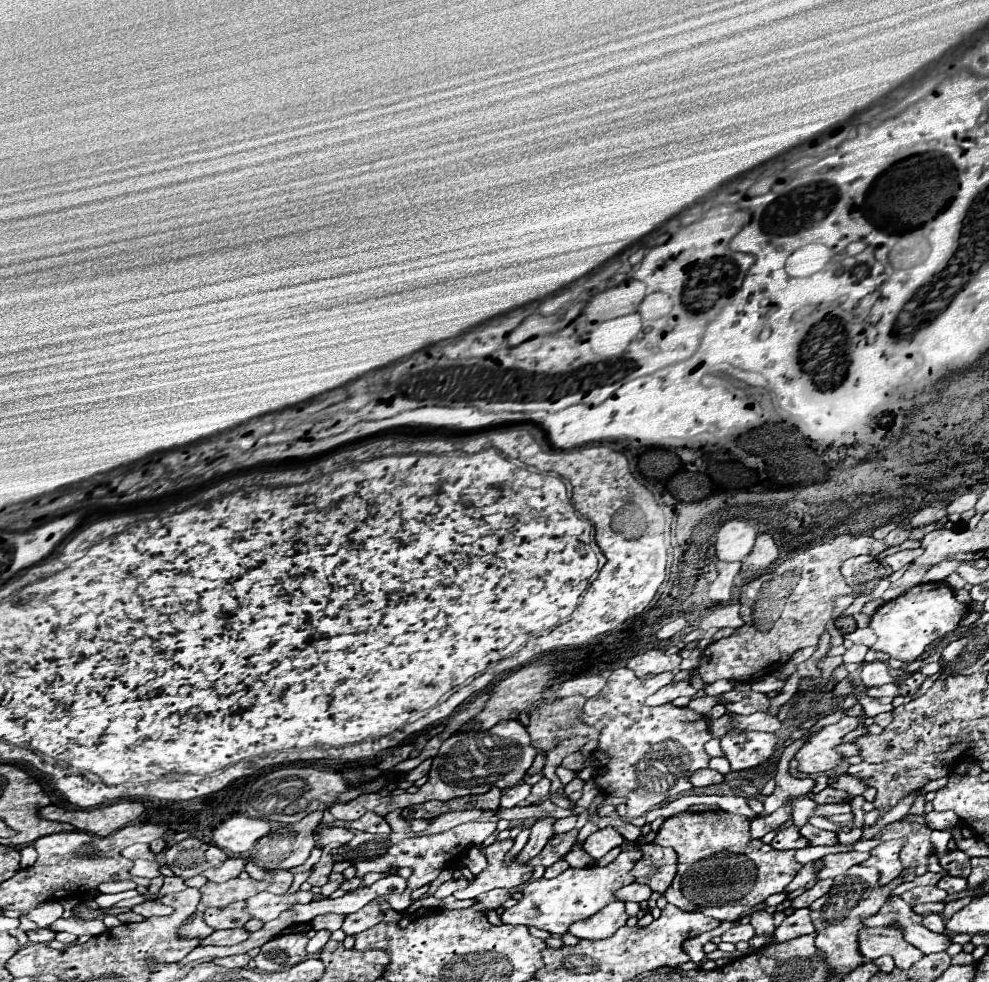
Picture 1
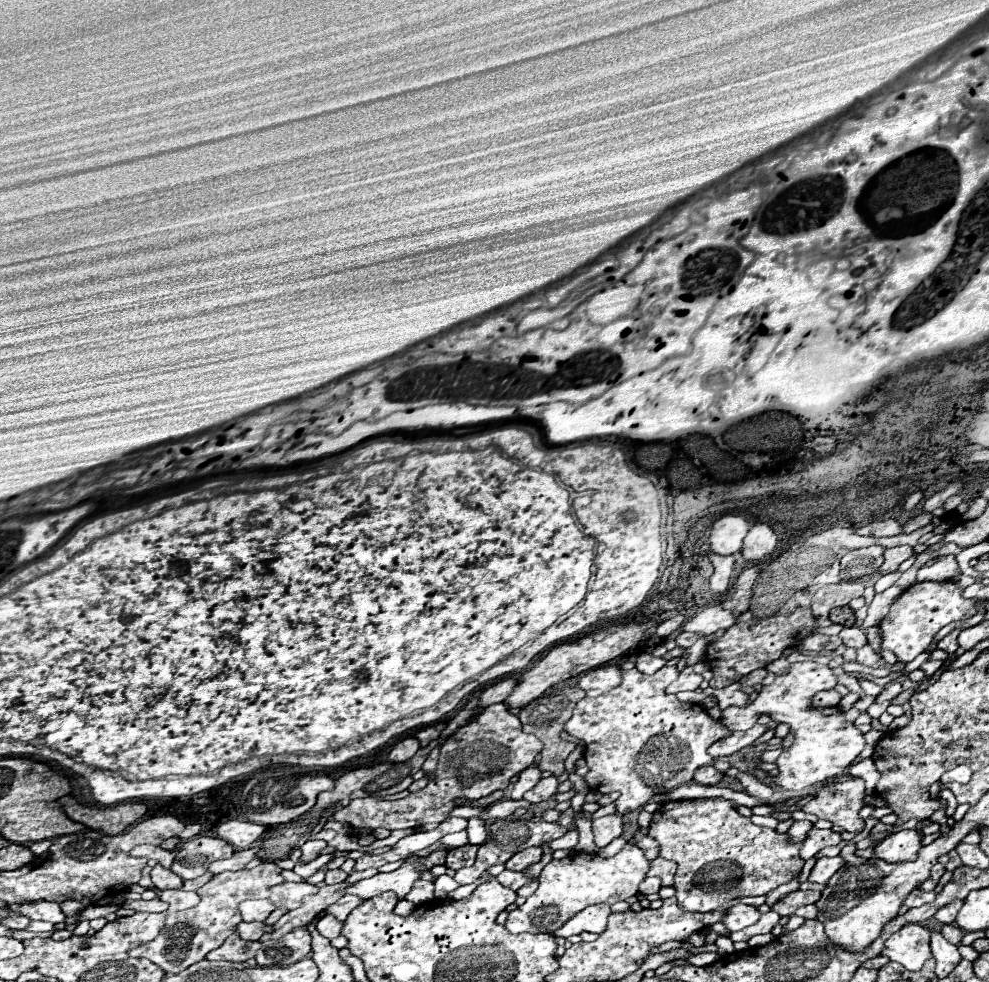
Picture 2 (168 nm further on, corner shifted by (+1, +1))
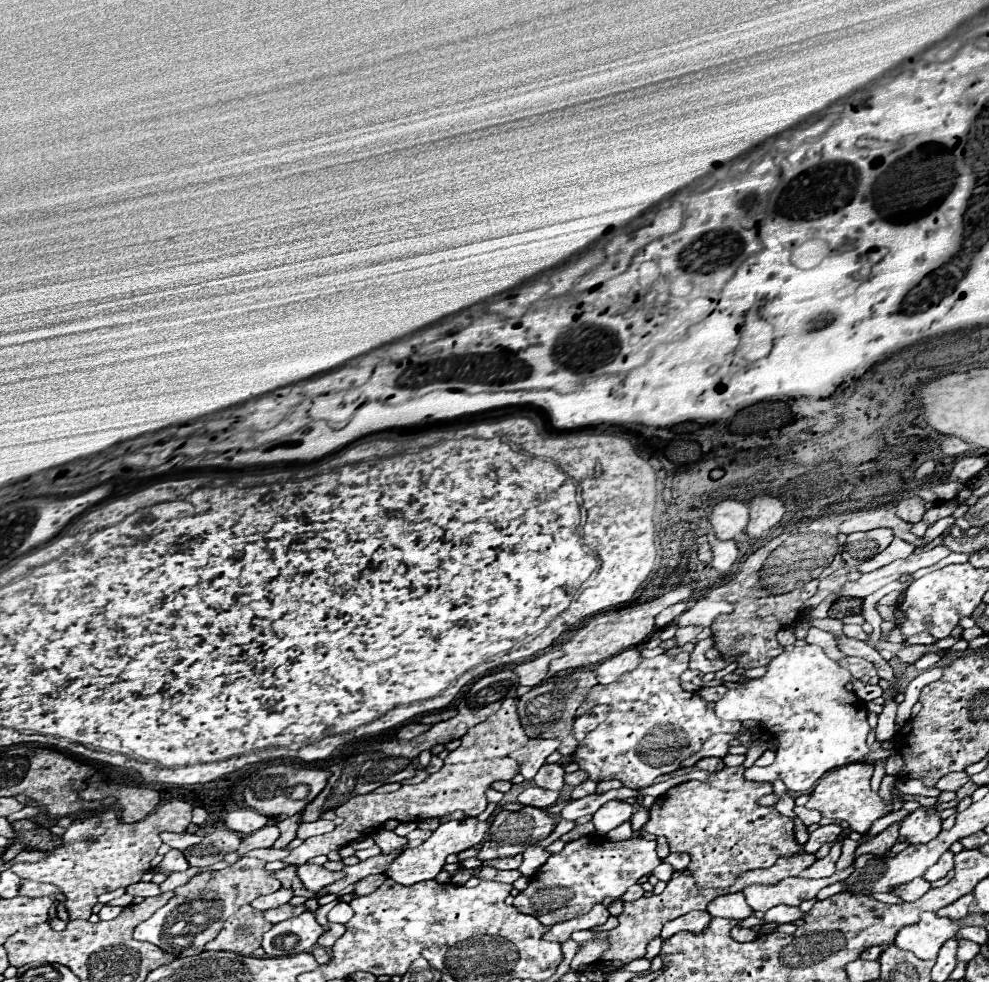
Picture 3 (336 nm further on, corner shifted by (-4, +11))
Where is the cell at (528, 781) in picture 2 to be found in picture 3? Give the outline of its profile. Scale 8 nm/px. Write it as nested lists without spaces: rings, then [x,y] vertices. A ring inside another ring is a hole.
[[[531,739],[527,743],[527,747],[521,749],[521,759],[519,759],[519,769],[521,775],[531,781],[533,775],[539,771],[539,767],[545,763],[545,759],[559,747],[559,743],[555,741],[547,741],[547,739]]]

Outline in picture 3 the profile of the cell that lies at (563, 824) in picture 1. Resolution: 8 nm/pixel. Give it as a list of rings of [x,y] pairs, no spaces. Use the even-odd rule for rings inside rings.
[[[521,807],[519,811],[501,809],[495,813],[495,817],[491,821],[491,827],[483,841],[483,847],[479,851],[479,861],[499,859],[499,857],[515,857],[517,853],[523,853],[529,845],[547,839],[551,835],[553,827],[555,827],[555,819],[545,809],[537,809],[537,807]]]

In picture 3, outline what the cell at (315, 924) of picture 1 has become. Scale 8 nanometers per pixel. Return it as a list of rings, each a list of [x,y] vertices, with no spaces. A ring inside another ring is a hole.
[[[369,875],[369,877],[365,877],[365,879],[361,879],[361,881],[357,881],[355,883],[355,889],[353,889],[353,893],[357,895],[357,897],[361,897],[361,895],[371,895],[381,883],[385,881],[385,875]]]

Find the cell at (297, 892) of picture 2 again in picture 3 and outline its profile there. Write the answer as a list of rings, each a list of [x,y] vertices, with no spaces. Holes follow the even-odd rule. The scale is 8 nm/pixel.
[[[305,863],[305,865],[299,865],[299,867],[297,867],[297,877],[301,879],[301,883],[305,885],[307,891],[319,893],[323,887],[327,887],[327,885],[335,883],[337,879],[341,879],[341,877],[343,877],[343,871],[331,873],[331,871],[327,871],[325,867]]]

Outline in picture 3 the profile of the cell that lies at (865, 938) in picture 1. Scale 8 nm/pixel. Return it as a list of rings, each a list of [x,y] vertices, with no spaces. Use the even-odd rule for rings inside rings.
[[[923,913],[917,923],[903,927],[897,933],[895,945],[903,951],[915,953],[919,959],[937,959],[941,945],[955,937],[957,929],[957,923],[951,919],[941,919],[935,913]]]

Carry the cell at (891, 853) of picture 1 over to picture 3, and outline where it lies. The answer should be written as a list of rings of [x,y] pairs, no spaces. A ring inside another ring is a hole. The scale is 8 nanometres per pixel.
[[[923,807],[913,811],[907,819],[903,819],[899,827],[899,835],[905,837],[905,843],[917,845],[931,841],[941,831],[941,819],[937,813],[927,815]]]

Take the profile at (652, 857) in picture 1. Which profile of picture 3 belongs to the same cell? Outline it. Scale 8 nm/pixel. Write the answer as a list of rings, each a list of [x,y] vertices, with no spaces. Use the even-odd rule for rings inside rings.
[[[669,853],[663,861],[669,863],[675,871],[685,871],[689,865],[689,855],[687,853]]]

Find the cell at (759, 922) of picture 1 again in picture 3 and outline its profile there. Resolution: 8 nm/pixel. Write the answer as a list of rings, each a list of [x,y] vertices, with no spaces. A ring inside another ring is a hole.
[[[729,893],[713,899],[711,907],[707,907],[711,917],[727,917],[727,919],[747,919],[753,915],[753,909],[747,905],[743,893]]]

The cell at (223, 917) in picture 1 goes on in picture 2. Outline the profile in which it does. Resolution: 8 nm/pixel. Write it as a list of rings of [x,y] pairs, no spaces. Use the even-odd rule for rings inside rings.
[[[260,899],[260,901],[242,901],[240,903],[240,913],[244,921],[266,921],[266,917],[274,911],[274,903],[270,903],[268,899]]]

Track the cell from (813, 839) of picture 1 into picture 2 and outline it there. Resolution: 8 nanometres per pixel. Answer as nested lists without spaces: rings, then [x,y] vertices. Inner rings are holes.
[[[814,827],[814,829],[810,831],[810,835],[808,835],[808,839],[806,839],[804,845],[802,845],[800,857],[806,861],[806,859],[814,857],[820,849],[830,847],[830,845],[838,845],[840,841],[842,841],[840,833],[834,833],[832,829],[816,829],[816,827]]]

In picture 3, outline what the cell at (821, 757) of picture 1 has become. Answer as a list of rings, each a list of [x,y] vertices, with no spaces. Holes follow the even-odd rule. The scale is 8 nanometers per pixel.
[[[803,645],[775,657],[767,665],[763,677],[741,681],[739,687],[731,687],[725,697],[715,703],[717,717],[725,721],[755,719],[779,741],[775,763],[769,767],[753,765],[745,769],[745,779],[781,779],[789,791],[809,793],[831,769],[865,761],[869,755],[865,739],[871,727],[867,723],[865,703],[845,687],[849,679],[851,673],[829,659],[821,647]]]

